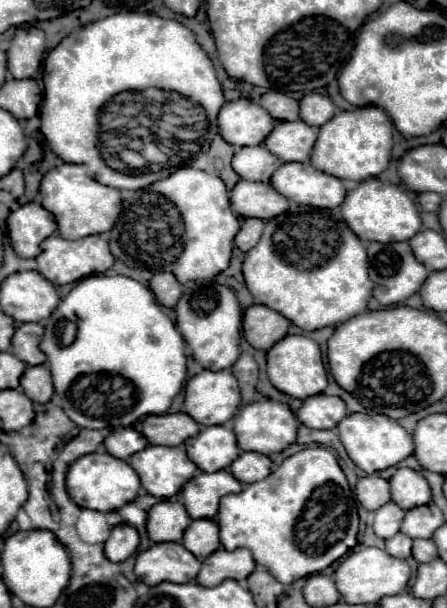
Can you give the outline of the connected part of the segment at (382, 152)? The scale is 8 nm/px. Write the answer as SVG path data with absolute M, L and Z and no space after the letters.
M364 106L350 112L338 112L332 120L320 126L318 140L312 150L312 164L320 172L342 180L366 180L382 174L388 168L392 152L392 120L378 106Z

